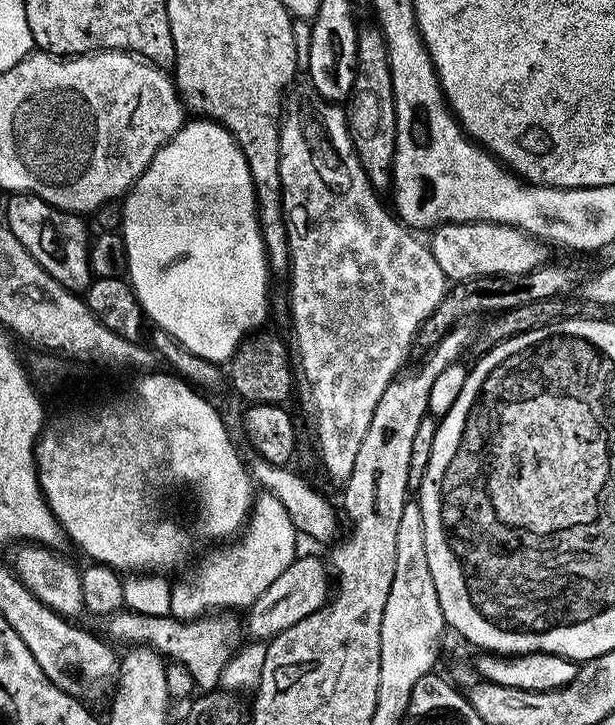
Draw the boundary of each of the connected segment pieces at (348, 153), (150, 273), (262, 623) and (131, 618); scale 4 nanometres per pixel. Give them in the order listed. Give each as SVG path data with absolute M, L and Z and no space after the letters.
M297 83L295 87L287 93L284 101L284 110L280 117L280 177L282 178L282 202L284 203L284 221L286 222L286 234L288 235L288 249L290 250L290 277L292 276L292 285L288 288L288 312L292 315L292 340L294 345L294 360L298 365L298 372L304 375L304 384L308 387L308 400L312 403L312 412L316 415L316 448L320 451L320 460L324 463L324 468L328 471L328 476L332 480L340 480L346 482L350 478L350 474L354 470L354 458L358 458L358 446L362 446L362 438L366 438L366 430L370 430L370 418L374 418L374 410L378 406L378 398L382 398L382 394L386 390L386 386L390 386L390 382L395 380L401 368L404 359L408 356L408 350L412 350L416 338L417 330L422 326L422 322L426 322L426 318L430 318L430 314L434 314L434 310L438 306L438 302L442 302L446 291L446 278L442 274L438 262L434 262L434 254L428 249L427 243L422 239L419 240L417 233L413 229L405 226L391 211L384 209L384 204L376 189L370 186L370 182L366 178L366 174L362 170L362 162L358 162L358 154L352 145L350 138L350 130L348 129L348 118L345 109L339 103L322 98L322 94L315 92L311 83Z
M189 119L184 127L178 130L178 134L174 134L174 138L166 141L158 150L158 154L154 154L148 169L136 179L135 184L127 193L122 207L124 210L122 235L128 255L126 279L136 294L136 300L140 304L143 315L149 321L152 319L151 323L155 327L171 334L177 343L181 344L190 354L197 355L198 358L209 360L219 366L231 361L236 354L236 349L244 343L249 333L253 329L260 330L265 327L264 319L268 316L268 276L270 277L268 255L264 249L262 234L260 233L256 191L254 190L254 182L250 178L250 166L246 166L246 158L240 147L236 145L235 138L215 120Z
M297 555L292 564L286 566L286 570L282 570L282 574L278 574L278 578L274 578L274 582L270 582L270 586L266 586L266 590L262 590L262 594L253 602L252 607L247 609L247 635L249 632L248 636L253 641L266 642L282 630L302 622L302 618L317 612L321 606L327 604L329 595L329 565L325 561L323 564L316 556Z
M121 610L109 618L107 635L126 646L149 646L167 659L178 660L188 666L190 674L201 691L215 691L220 685L221 674L239 647L242 622L228 612L215 612L195 620L180 620L171 615L150 616Z

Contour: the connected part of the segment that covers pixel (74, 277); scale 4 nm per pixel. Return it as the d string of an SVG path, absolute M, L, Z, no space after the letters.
M14 192L7 197L8 205L4 208L3 219L8 229L22 242L22 246L38 262L50 278L54 278L62 287L71 292L84 294L93 282L88 257L90 231L84 225L85 217L75 212L55 208L50 202L38 198L29 192Z

